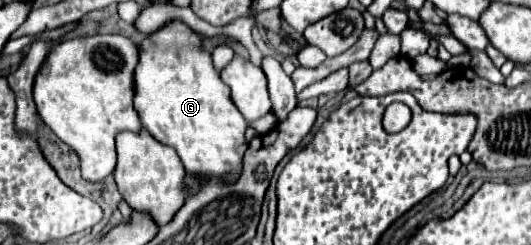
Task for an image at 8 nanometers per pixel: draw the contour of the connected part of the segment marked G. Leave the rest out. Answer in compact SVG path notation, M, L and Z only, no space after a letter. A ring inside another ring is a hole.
M170 20L160 30L146 36L140 46L140 60L134 70L134 106L140 114L142 126L162 144L172 146L178 156L182 158L182 164L188 172L210 180L210 178L224 178L228 182L234 182L242 168L242 156L246 152L246 138L244 132L248 127L253 127L259 135L270 132L278 123L274 114L269 113L254 122L246 122L244 116L234 108L234 102L230 100L230 88L222 82L220 72L212 66L210 52L202 46L200 36L188 28L182 20Z

